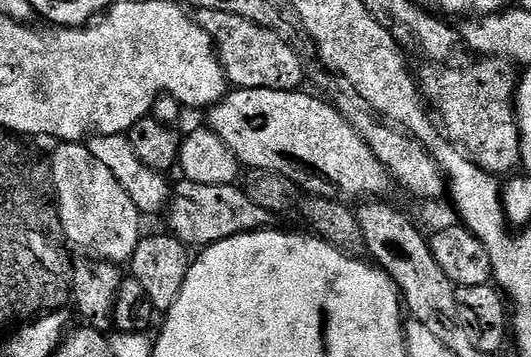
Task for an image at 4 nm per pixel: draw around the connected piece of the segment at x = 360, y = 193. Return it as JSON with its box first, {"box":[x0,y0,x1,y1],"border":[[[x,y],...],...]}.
{"box":[207,88,394,200],"border":[[[239,88],[233,89],[231,92],[224,95],[224,99],[216,103],[207,111],[208,122],[207,125],[215,134],[221,138],[226,144],[226,148],[230,148],[230,152],[234,152],[234,156],[240,162],[241,167],[248,170],[269,170],[270,172],[278,172],[282,176],[289,178],[291,182],[295,182],[301,191],[307,192],[312,196],[319,196],[321,198],[334,198],[337,200],[352,200],[348,198],[360,198],[356,200],[376,200],[388,189],[393,189],[394,183],[391,174],[384,165],[378,160],[378,156],[374,156],[374,152],[370,152],[370,148],[362,140],[362,136],[357,132],[352,125],[349,124],[347,117],[343,113],[340,114],[328,102],[323,102],[320,98],[315,98],[312,94],[300,94],[299,89],[295,90],[271,90],[270,88],[250,88],[249,90],[242,90]]]}

